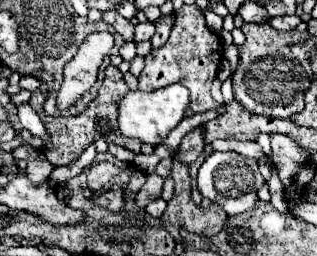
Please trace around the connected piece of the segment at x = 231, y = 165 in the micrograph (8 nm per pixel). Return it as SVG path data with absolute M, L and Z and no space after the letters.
M214 151L200 167L198 171L198 191L218 203L228 215L238 215L238 213L244 213L248 209L254 207L254 203L258 201L258 195L256 191L264 185L264 179L258 171L258 163L250 157L242 157L240 153L234 153L234 151Z

